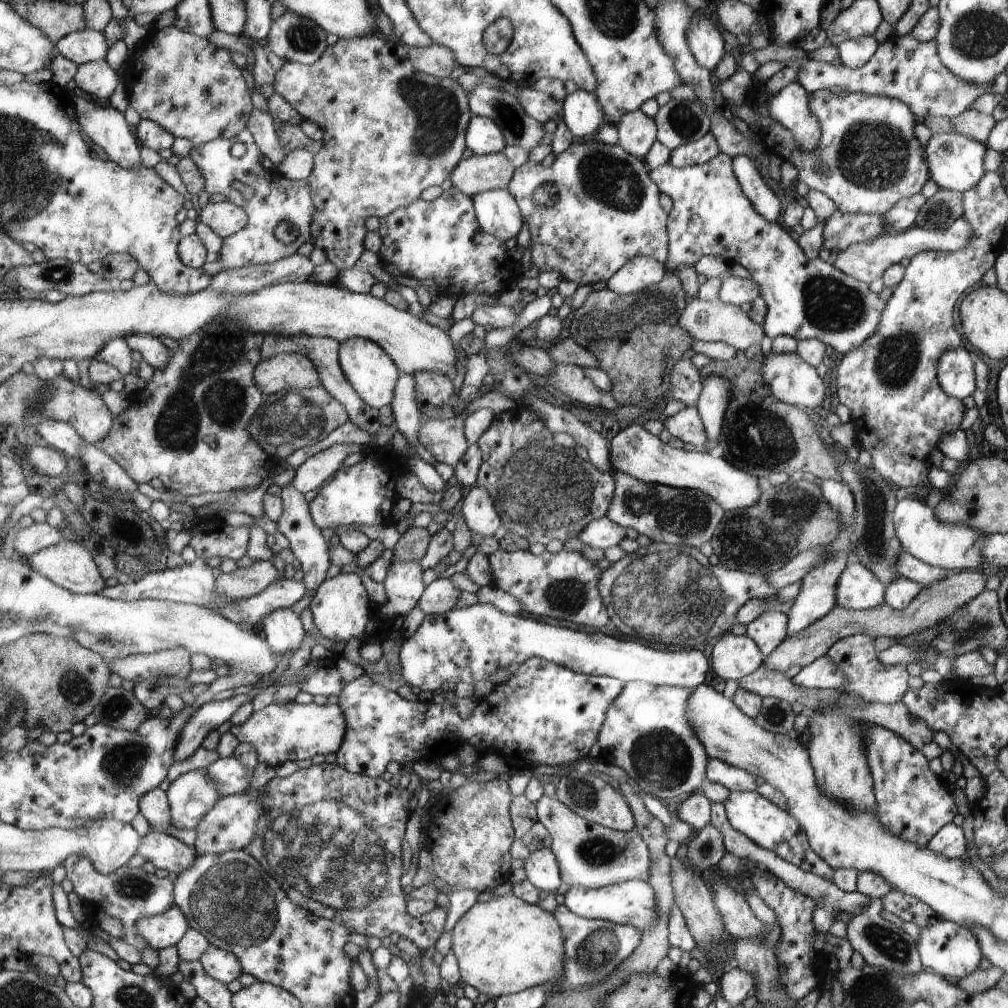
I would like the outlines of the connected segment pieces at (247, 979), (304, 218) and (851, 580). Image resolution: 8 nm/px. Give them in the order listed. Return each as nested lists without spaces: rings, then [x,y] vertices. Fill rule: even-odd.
[[[210,945],[204,955],[200,956],[199,962],[208,976],[222,982],[225,986],[237,979],[243,988],[248,988],[257,982],[252,975],[244,972],[237,956],[222,950],[222,948]]]
[[[246,129],[234,138],[212,140],[209,143],[194,145],[189,158],[194,160],[200,174],[204,178],[204,191],[213,194],[222,194],[227,202],[236,204],[246,212],[248,224],[238,233],[232,234],[222,240],[222,252],[218,261],[223,270],[230,268],[243,268],[254,264],[271,264],[282,258],[298,253],[302,244],[311,241],[312,218],[314,218],[314,200],[308,180],[289,180],[277,171],[266,170],[261,166],[260,150]],[[242,144],[246,150],[242,156],[234,156],[232,148]],[[238,186],[250,186],[254,193],[246,199],[238,190]],[[280,222],[296,226],[299,231],[294,242],[284,244],[275,236],[275,229]]]
[[[857,560],[847,566],[837,585],[837,606],[846,610],[866,610],[883,605],[887,586]]]

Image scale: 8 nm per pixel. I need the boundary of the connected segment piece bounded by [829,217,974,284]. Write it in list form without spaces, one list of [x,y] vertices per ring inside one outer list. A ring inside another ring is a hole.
[[[963,217],[956,220],[946,230],[926,230],[914,225],[906,231],[884,234],[882,238],[876,238],[870,244],[868,242],[852,244],[846,252],[839,252],[834,260],[830,259],[829,261],[834,268],[838,268],[840,272],[845,273],[847,276],[870,284],[881,278],[890,266],[900,263],[903,258],[912,259],[921,251],[956,252],[957,250],[962,250],[970,242],[972,236],[974,236],[974,228]]]

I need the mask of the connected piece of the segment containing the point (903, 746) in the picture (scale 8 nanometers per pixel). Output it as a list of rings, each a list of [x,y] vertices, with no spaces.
[[[870,725],[864,732],[866,760],[873,773],[877,798],[877,814],[890,828],[918,846],[926,846],[946,824],[952,823],[957,812],[956,802],[950,792],[940,784],[938,776],[930,772],[928,760],[916,746],[898,736],[896,732],[882,726]]]

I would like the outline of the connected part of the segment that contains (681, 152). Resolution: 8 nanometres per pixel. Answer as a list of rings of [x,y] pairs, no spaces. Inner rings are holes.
[[[708,132],[702,138],[682,145],[672,151],[672,156],[670,156],[668,163],[675,168],[702,165],[709,163],[719,153],[721,153],[721,148],[717,144],[717,138]]]

